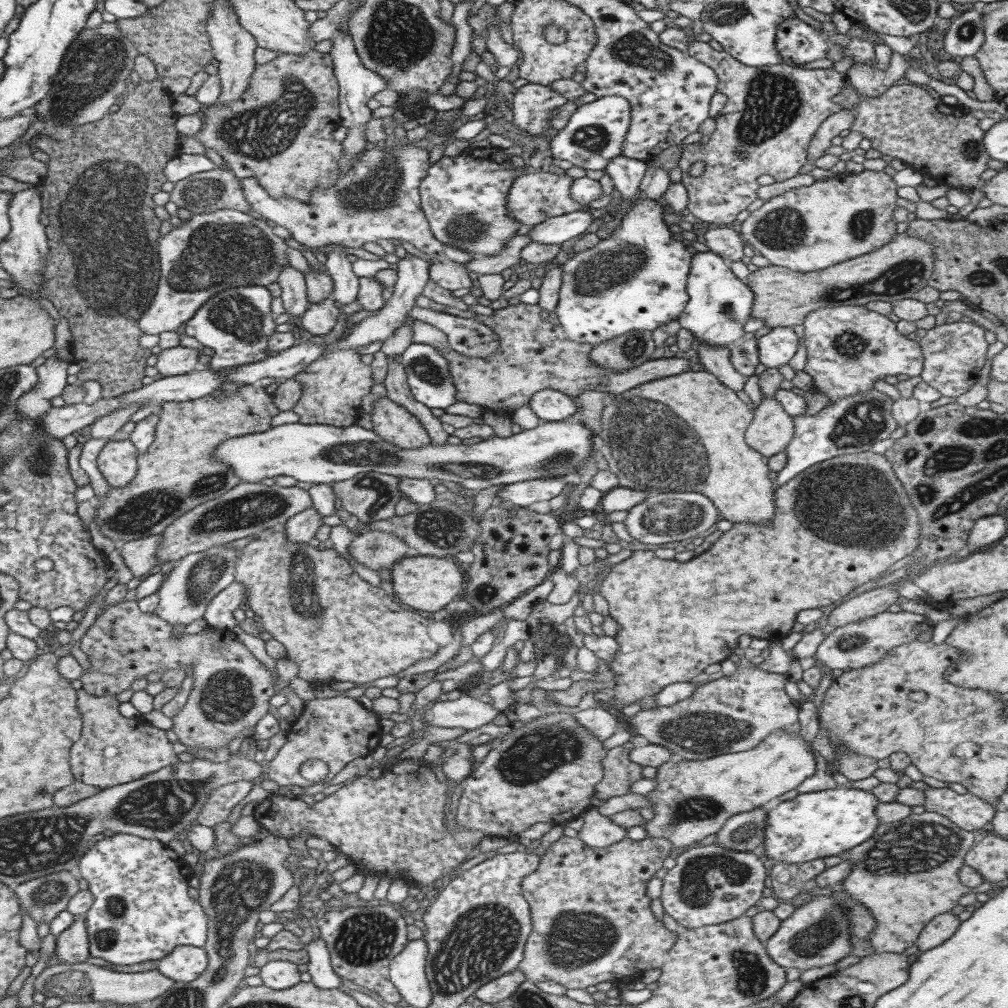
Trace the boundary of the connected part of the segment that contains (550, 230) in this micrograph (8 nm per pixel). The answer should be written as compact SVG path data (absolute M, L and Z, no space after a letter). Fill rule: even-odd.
M583 208L579 211L547 218L533 225L527 234L530 242L564 244L570 238L575 238L578 234L585 232L585 228L591 224L592 220L589 210Z

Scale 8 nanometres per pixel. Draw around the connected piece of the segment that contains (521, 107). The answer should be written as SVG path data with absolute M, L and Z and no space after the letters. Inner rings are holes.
M528 83L520 86L511 100L512 128L520 128L532 135L543 130L553 132L548 116L567 100L549 86Z

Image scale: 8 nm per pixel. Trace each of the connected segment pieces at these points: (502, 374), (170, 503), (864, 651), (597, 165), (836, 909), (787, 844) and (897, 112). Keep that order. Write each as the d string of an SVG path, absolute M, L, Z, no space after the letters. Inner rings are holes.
M523 303L507 305L504 308L494 310L490 316L475 315L474 320L488 326L497 335L497 348L487 358L463 356L453 349L435 349L446 360L448 371L455 387L456 395L454 397L456 400L477 405L483 410L489 410L493 413L498 412L500 415L508 418L510 418L515 409L527 405L531 396L540 390L557 390L572 398L579 396L582 390L585 389L608 392L608 394L613 394L614 396L644 382L689 371L690 357L680 354L669 358L647 359L633 368L619 372L608 371L605 367L597 366L589 358L589 351L592 349L592 345L568 339L555 313L543 310L537 303L532 305Z
M242 385L230 394L224 396L205 395L185 402L164 402L157 421L155 436L151 445L140 454L139 474L137 478L123 488L109 490L107 498L95 497L92 501L95 506L95 517L101 534L119 543L120 545L160 532L181 514L185 514L194 506L213 500L225 494L233 486L239 484L233 471L219 463L213 457L213 450L221 445L221 442L229 438L245 436L245 434L259 433L271 428L271 418L277 416L279 411L271 403L271 395L267 395L263 387Z
M883 611L875 616L836 627L817 645L814 656L834 673L839 673L843 668L865 668L885 656L892 648L913 642L921 632L933 631L935 624L929 618L913 612Z
M603 96L577 106L563 128L550 138L550 154L584 170L604 170L610 158L621 155L621 145L630 123L629 103L619 96Z
M829 897L811 898L811 901L797 906L789 918L780 922L777 932L764 943L765 953L771 961L783 969L802 971L833 965L851 952L848 941L849 925L846 909L842 909Z
M836 786L827 790L798 794L795 798L781 801L766 812L764 835L762 838L763 854L771 860L786 864L799 864L819 858L829 859L839 855L862 842L865 842L879 823L874 815L878 800L868 791L853 789L851 786Z
M845 79L843 87L833 95L833 102L840 104L841 109L854 110L848 129L870 140L873 150L901 160L918 173L934 179L936 185L943 184L955 189L979 188L982 191L984 181L978 176L987 168L985 163L989 159L982 143L984 131L977 127L977 119L969 112L964 112L960 106L944 105L930 88L908 83L889 86L876 97L862 97Z

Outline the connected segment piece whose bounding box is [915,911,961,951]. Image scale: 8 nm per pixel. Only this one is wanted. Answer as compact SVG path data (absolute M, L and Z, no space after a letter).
M945 912L935 916L922 930L916 938L915 946L919 951L930 950L939 946L944 940L947 940L953 932L957 930L961 922L957 916L951 912Z

